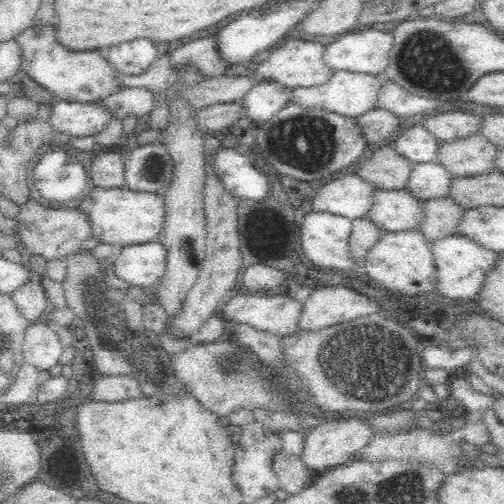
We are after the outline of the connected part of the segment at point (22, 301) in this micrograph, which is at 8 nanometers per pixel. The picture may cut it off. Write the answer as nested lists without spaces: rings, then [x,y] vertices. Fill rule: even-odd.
[[[32,275],[22,286],[12,291],[12,300],[21,314],[34,323],[45,310],[47,298],[41,281]]]

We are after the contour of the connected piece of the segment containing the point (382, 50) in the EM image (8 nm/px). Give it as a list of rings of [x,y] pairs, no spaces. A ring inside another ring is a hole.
[[[382,30],[350,32],[323,42],[323,46],[322,63],[329,69],[381,76],[388,64],[392,34]]]

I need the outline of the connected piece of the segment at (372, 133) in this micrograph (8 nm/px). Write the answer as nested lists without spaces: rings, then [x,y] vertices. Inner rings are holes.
[[[373,109],[354,118],[361,136],[368,145],[386,143],[400,130],[401,120],[392,112]]]

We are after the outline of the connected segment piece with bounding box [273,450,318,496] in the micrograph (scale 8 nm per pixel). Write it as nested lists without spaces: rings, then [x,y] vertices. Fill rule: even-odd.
[[[283,450],[275,454],[273,469],[280,480],[280,489],[288,496],[298,494],[318,475],[303,463],[301,457],[286,454]]]

